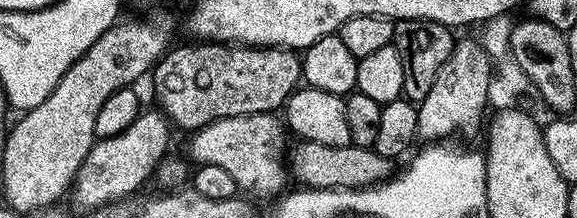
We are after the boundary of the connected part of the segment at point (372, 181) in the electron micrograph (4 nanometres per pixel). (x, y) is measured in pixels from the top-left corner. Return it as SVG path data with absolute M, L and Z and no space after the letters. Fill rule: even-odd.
M309 140L297 141L296 146L290 152L290 172L293 179L296 179L303 184L303 187L315 189L358 189L375 187L380 183L387 183L396 172L395 161L380 155L375 149L358 147L356 145L348 145L346 147L325 146L320 142L310 142Z

